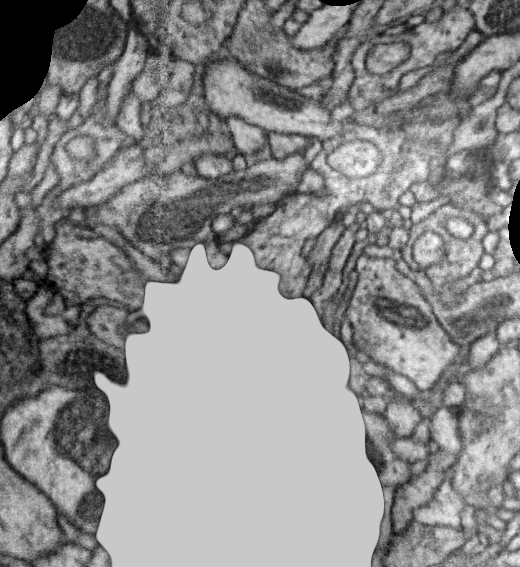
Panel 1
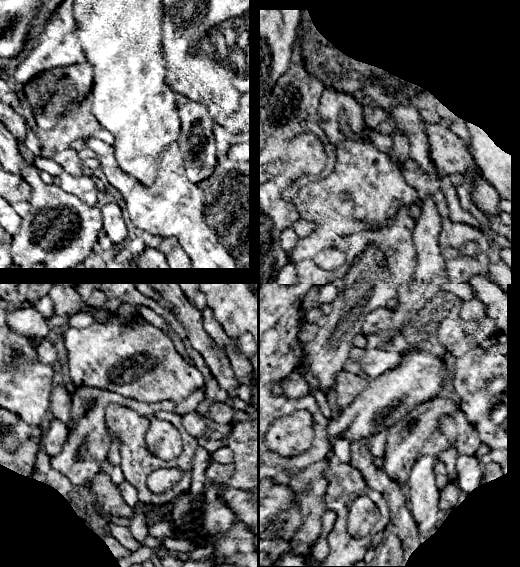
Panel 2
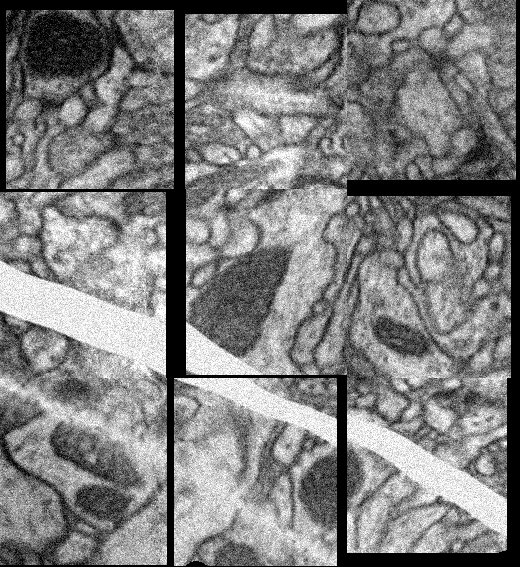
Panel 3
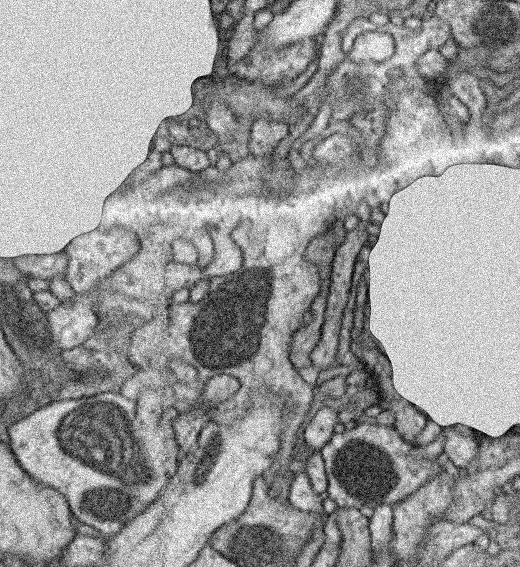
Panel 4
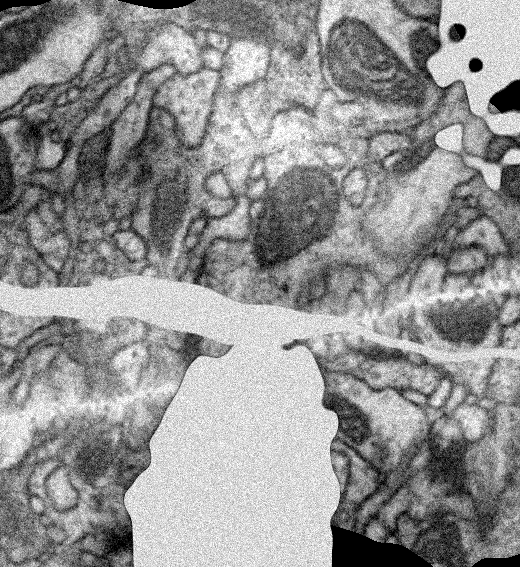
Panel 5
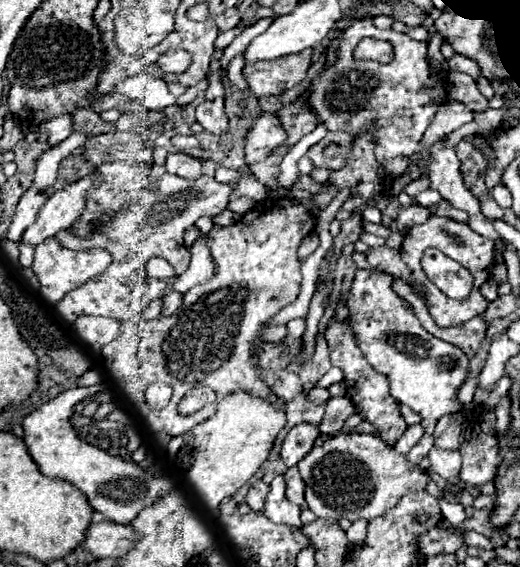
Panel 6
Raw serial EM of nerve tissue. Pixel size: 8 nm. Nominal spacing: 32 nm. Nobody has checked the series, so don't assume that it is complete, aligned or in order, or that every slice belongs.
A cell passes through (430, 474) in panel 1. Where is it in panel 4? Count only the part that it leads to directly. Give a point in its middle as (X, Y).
(412, 519)

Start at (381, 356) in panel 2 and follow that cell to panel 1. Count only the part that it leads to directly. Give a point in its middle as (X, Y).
(247, 138)

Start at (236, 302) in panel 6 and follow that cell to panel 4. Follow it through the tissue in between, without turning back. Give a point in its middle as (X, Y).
(244, 327)

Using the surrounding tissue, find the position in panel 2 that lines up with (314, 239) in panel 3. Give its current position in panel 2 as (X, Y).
(252, 323)

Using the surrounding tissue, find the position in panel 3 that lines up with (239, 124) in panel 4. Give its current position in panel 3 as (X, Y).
(266, 118)

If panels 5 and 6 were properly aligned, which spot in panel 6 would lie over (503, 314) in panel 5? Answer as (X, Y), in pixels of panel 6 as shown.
(358, 523)

